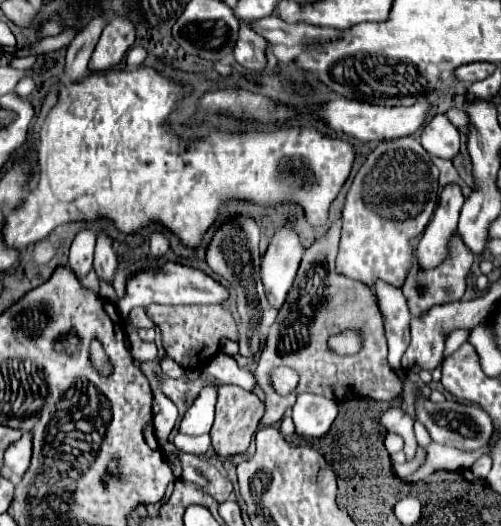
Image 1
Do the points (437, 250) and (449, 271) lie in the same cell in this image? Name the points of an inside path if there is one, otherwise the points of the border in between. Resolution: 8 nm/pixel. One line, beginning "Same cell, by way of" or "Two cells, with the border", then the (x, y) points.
Two cells, with the border (415, 245), (417, 247), (419, 267), (421, 269), (433, 269), (433, 267), (438, 267), (451, 256), (449, 241), (457, 233)

